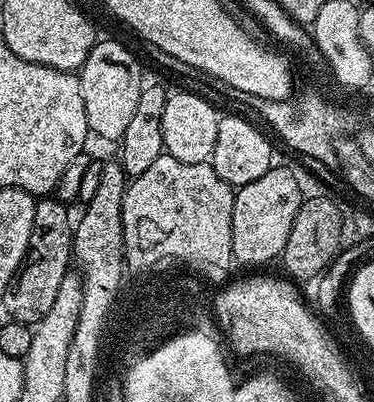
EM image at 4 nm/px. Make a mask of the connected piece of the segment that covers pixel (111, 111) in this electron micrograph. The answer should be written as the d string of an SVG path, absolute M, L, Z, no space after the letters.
M98 39L83 63L78 78L80 91L84 95L84 115L88 119L90 133L103 137L106 141L121 142L144 84L137 59L120 42Z

